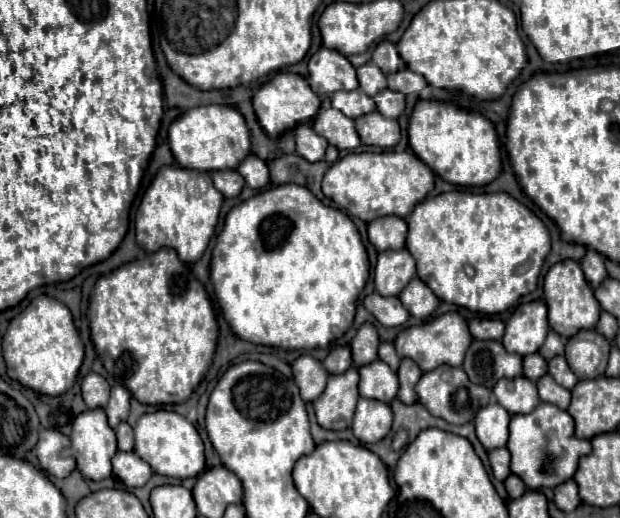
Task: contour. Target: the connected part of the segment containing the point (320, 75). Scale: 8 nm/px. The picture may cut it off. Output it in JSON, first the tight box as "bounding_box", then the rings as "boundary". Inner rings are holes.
{"bounding_box":[308,48,356,96],"boundary":[[[320,48],[308,60],[308,84],[318,96],[330,96],[338,90],[356,90],[356,70],[346,56],[336,50]]]}

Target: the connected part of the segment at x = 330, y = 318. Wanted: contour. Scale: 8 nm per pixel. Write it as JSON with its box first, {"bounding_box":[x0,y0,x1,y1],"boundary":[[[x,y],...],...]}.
{"bounding_box":[210,186,368,350],"boundary":[[[276,186],[270,190],[264,190],[256,196],[252,196],[250,200],[234,206],[224,220],[224,228],[216,238],[216,246],[212,250],[212,262],[210,262],[210,280],[214,284],[214,294],[218,298],[218,304],[222,308],[224,320],[228,322],[230,330],[242,338],[248,340],[252,344],[262,344],[262,346],[276,346],[276,348],[284,348],[284,350],[314,350],[314,348],[326,348],[332,340],[342,338],[352,320],[354,320],[354,310],[356,310],[356,300],[360,296],[360,292],[364,290],[364,284],[368,280],[368,256],[366,256],[366,248],[360,240],[358,228],[354,226],[354,222],[340,212],[338,208],[328,208],[324,206],[308,188],[304,186]]]}

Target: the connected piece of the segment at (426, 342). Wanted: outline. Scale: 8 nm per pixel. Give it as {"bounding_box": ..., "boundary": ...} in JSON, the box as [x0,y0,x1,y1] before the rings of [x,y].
{"bounding_box":[394,312,472,372],"boundary":[[[448,312],[438,318],[428,320],[424,324],[402,330],[398,334],[398,338],[394,340],[394,346],[396,346],[396,352],[400,358],[412,358],[420,366],[422,372],[430,372],[442,364],[462,366],[462,358],[464,358],[470,342],[472,342],[472,336],[468,332],[466,320],[456,312]]]}

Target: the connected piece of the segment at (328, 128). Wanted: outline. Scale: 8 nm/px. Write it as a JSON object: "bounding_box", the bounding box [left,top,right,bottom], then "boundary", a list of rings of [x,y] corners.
{"bounding_box":[314,110,360,150],"boundary":[[[322,110],[314,122],[314,132],[328,140],[330,146],[338,150],[354,150],[360,146],[358,132],[354,130],[354,120],[346,118],[340,110]]]}

